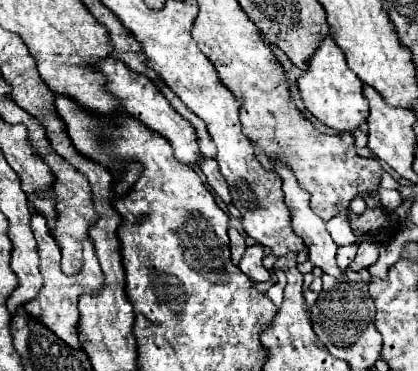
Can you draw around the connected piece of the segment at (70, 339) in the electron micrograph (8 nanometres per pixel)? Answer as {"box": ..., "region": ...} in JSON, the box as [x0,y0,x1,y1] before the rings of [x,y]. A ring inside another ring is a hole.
{"box":[24,213,104,349],"region":[[[34,213],[32,215],[32,231],[38,243],[38,253],[40,253],[40,273],[44,277],[44,289],[40,291],[40,297],[26,303],[24,309],[26,313],[40,321],[42,325],[46,325],[52,333],[56,333],[64,343],[68,343],[74,349],[80,349],[80,341],[78,341],[78,319],[80,319],[80,311],[76,307],[80,295],[84,295],[84,291],[96,291],[96,287],[100,287],[100,283],[104,283],[104,273],[100,271],[98,259],[94,255],[94,245],[90,241],[84,243],[84,265],[82,271],[78,275],[64,275],[60,271],[60,247],[56,245],[56,241],[48,235],[46,229],[46,221],[42,215]]]}

